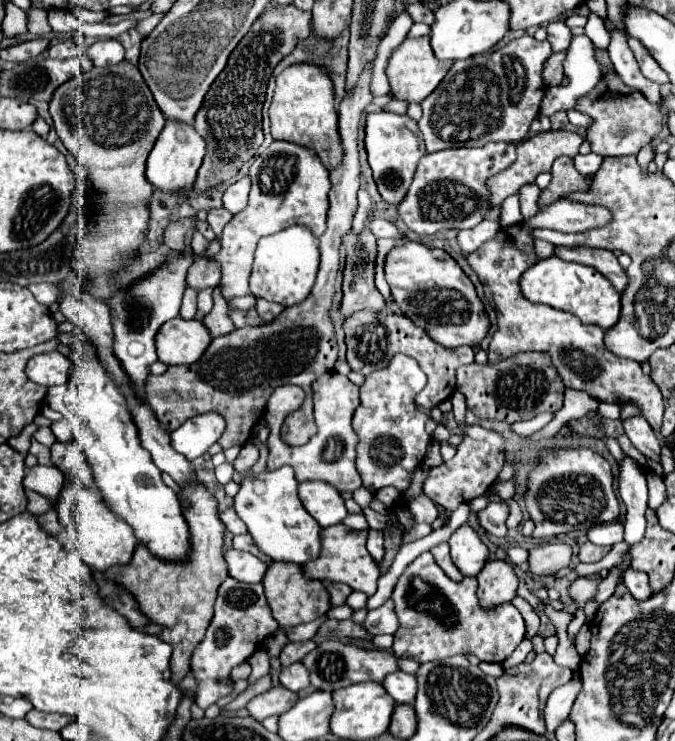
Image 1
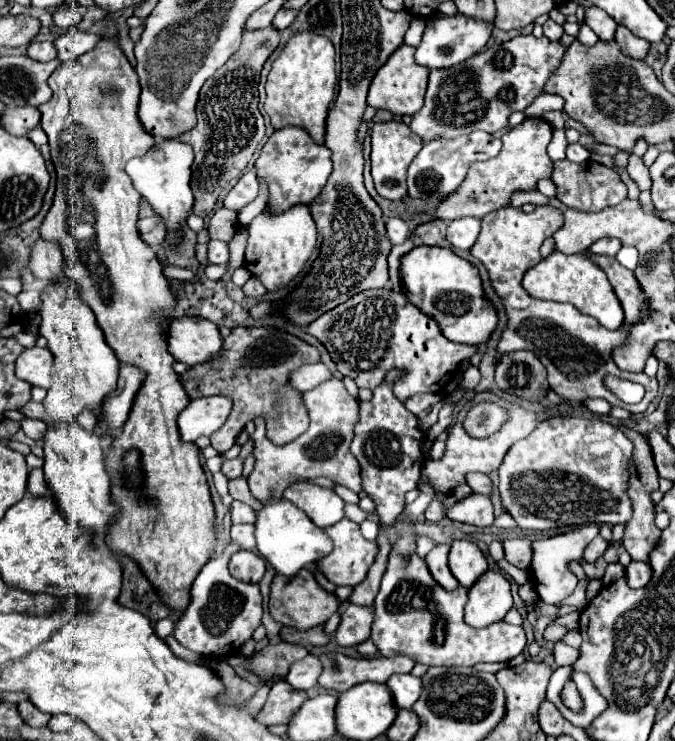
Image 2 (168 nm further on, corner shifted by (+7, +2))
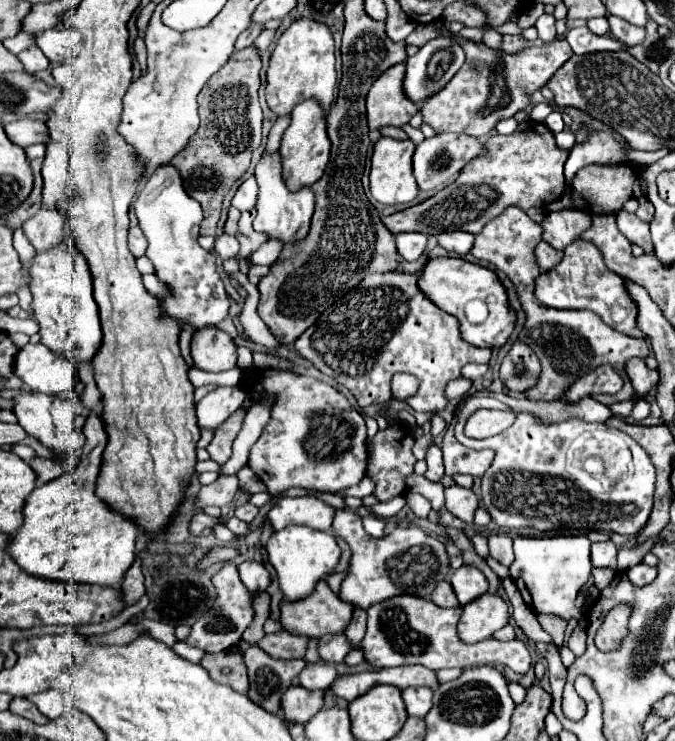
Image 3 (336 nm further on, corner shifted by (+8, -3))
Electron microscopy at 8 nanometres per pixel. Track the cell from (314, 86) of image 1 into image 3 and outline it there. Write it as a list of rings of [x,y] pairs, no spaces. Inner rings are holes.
[[[308,17],[296,19],[280,35],[270,57],[270,67],[266,77],[268,77],[266,101],[276,115],[292,113],[296,103],[302,103],[310,97],[318,97],[318,101],[322,101],[322,105],[326,105],[326,111],[328,111],[334,99],[334,87],[336,87],[334,39],[332,39],[330,27],[326,23],[320,23]]]

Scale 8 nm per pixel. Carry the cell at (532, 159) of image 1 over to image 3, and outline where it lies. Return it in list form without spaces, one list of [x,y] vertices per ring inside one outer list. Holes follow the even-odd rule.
[[[524,121],[512,135],[492,135],[486,143],[486,153],[474,157],[458,175],[454,183],[444,187],[434,197],[382,217],[390,233],[424,233],[440,235],[448,231],[468,231],[478,235],[484,225],[496,219],[506,207],[518,205],[520,209],[546,207],[564,195],[564,163],[566,149],[560,149],[552,131],[544,123]]]

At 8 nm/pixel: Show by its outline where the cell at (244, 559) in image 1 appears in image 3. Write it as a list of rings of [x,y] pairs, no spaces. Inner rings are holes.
[[[244,561],[244,563],[240,563],[238,571],[240,571],[242,583],[244,583],[246,589],[252,591],[252,593],[256,593],[256,591],[266,591],[268,585],[272,583],[272,577],[270,577],[270,573],[266,571],[266,567],[264,567],[262,563]]]

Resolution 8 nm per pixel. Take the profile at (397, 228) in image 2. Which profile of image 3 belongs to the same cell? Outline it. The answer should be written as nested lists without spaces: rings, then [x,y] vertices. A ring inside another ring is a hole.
[[[400,233],[400,235],[396,235],[398,253],[406,261],[420,259],[426,251],[426,243],[428,243],[428,237],[424,233]]]

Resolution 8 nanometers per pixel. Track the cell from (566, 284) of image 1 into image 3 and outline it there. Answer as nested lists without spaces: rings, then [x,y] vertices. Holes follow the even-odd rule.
[[[574,241],[564,249],[564,259],[548,273],[542,273],[536,281],[536,297],[554,309],[588,309],[594,311],[612,325],[620,333],[628,333],[630,337],[642,337],[646,335],[638,329],[636,317],[638,317],[638,307],[630,293],[626,291],[626,283],[618,273],[612,273],[604,259],[602,251],[590,243],[590,241]]]

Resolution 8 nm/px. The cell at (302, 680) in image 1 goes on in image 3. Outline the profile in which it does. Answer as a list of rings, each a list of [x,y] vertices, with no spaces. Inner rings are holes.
[[[310,663],[306,665],[306,669],[300,673],[300,685],[306,689],[322,689],[326,691],[332,681],[338,677],[336,667],[330,663]]]

